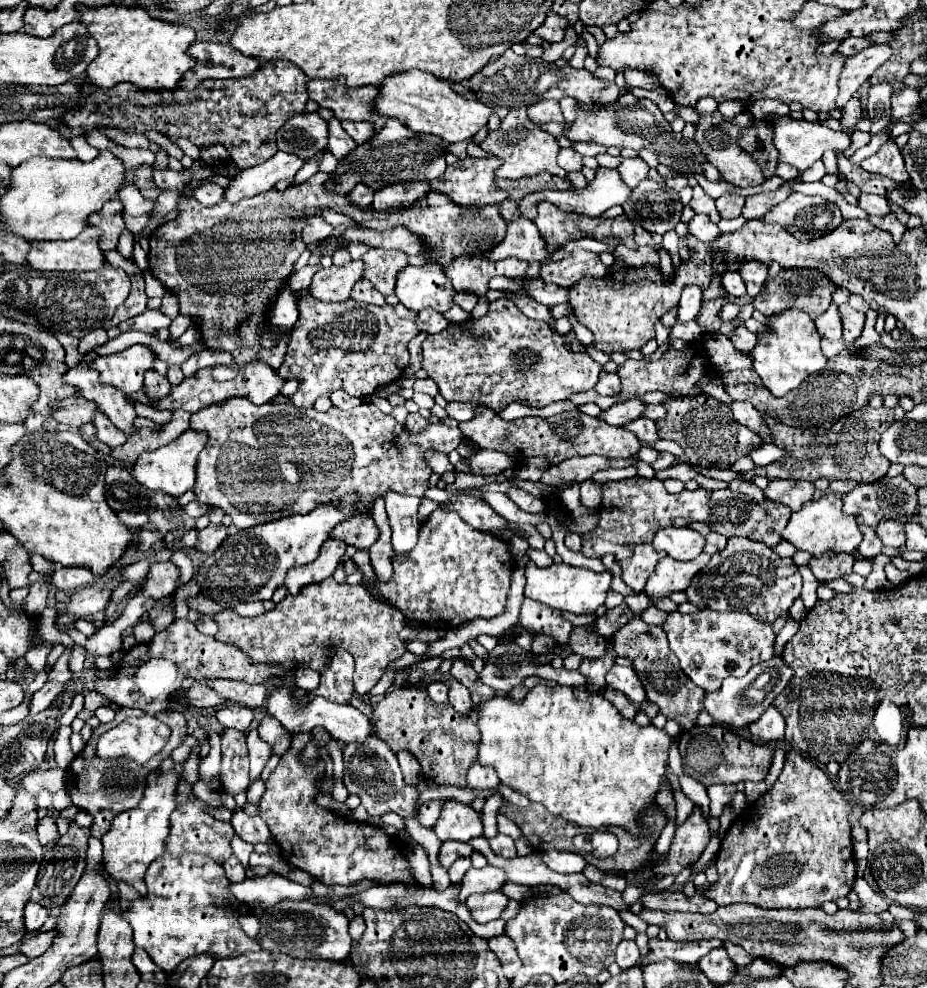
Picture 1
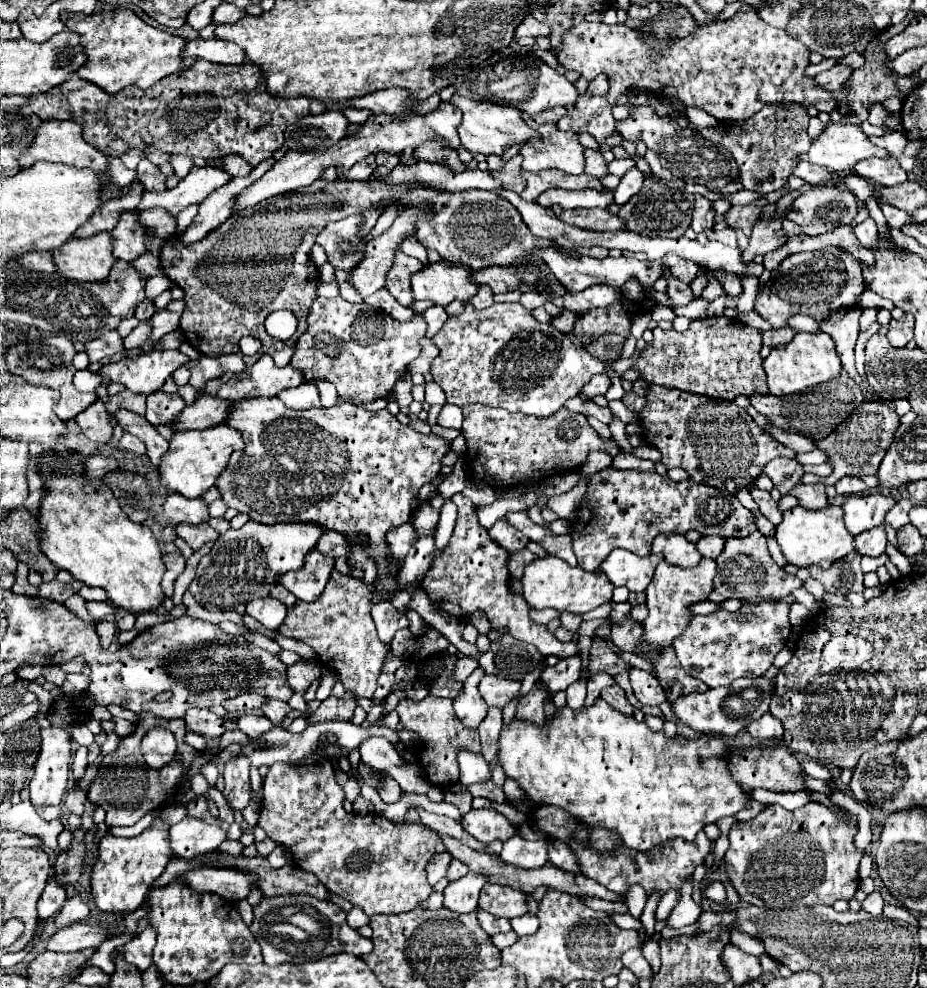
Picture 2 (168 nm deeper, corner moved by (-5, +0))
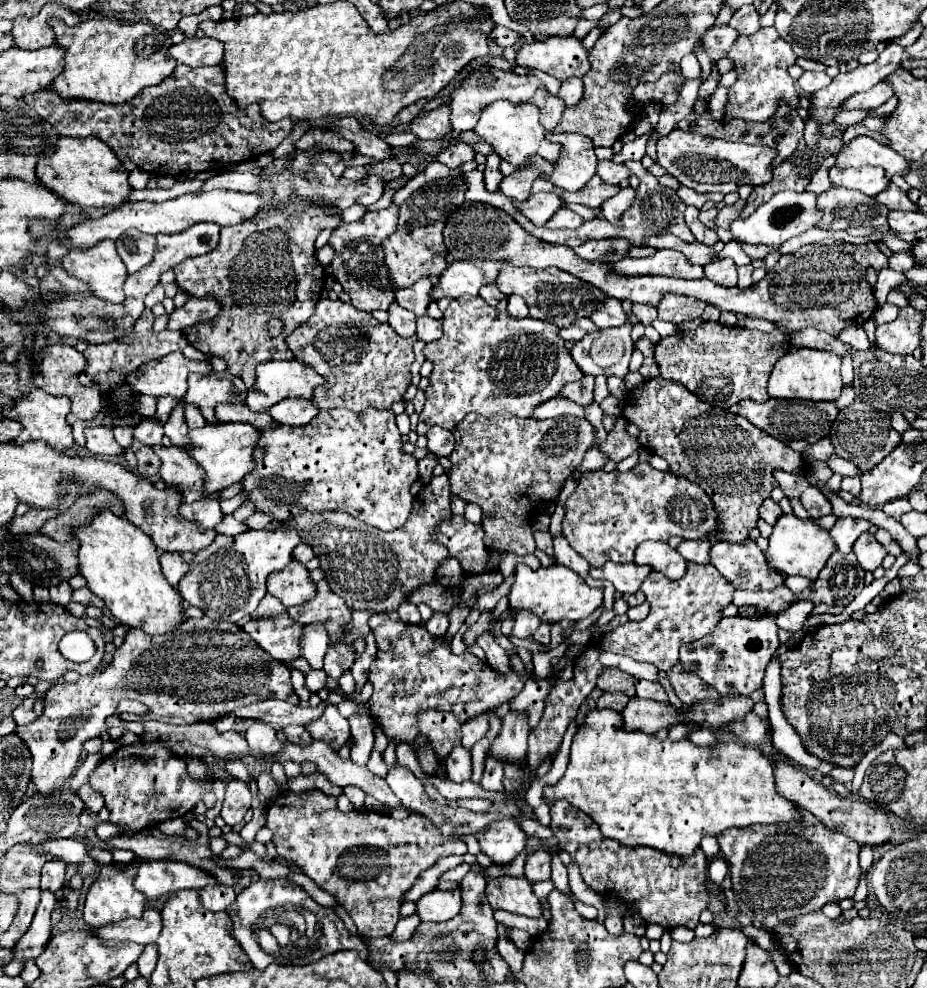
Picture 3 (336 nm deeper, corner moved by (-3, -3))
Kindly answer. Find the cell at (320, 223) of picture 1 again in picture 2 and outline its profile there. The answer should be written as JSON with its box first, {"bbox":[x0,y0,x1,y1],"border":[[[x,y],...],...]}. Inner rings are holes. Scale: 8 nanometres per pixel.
{"bbox":[316,217,364,271],"border":[[[346,217],[334,223],[328,223],[322,233],[318,233],[316,243],[324,247],[328,257],[334,257],[334,267],[350,271],[362,261],[364,243],[358,239],[360,217]]]}

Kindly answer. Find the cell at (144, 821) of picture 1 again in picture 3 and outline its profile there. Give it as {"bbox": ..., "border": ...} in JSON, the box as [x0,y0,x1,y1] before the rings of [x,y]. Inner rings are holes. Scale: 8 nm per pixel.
{"bbox":[84,864,144,930],"border":[[[128,864],[122,872],[112,870],[112,866],[104,866],[94,884],[90,886],[86,894],[84,904],[84,922],[96,930],[120,920],[126,920],[130,916],[140,916],[144,912],[144,896],[132,888],[132,882],[136,878],[136,864]]]}

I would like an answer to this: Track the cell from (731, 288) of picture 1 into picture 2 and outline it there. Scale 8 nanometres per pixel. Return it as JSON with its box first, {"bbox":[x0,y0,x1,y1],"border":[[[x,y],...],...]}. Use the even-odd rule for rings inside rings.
{"bbox":[714,271,742,297],"border":[[[714,271],[714,275],[720,281],[720,285],[724,287],[726,295],[730,295],[730,297],[740,297],[742,295],[742,281],[740,281],[738,275],[724,273],[724,271]]]}

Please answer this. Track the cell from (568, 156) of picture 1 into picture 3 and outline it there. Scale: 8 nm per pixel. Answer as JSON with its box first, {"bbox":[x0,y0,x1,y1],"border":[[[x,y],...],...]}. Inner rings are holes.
{"bbox":[598,160,632,184],"border":[[[600,160],[598,162],[598,176],[604,182],[610,184],[620,184],[622,180],[628,180],[632,176],[632,172],[624,166],[624,164],[616,164],[612,160]]]}

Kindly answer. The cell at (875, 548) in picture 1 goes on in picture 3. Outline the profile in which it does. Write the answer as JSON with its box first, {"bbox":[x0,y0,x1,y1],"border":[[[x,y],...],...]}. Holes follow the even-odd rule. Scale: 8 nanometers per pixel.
{"bbox":[854,532,886,572],"border":[[[864,532],[856,542],[854,542],[854,554],[860,560],[860,566],[868,572],[874,572],[884,556],[886,556],[886,548],[874,538],[874,534]]]}

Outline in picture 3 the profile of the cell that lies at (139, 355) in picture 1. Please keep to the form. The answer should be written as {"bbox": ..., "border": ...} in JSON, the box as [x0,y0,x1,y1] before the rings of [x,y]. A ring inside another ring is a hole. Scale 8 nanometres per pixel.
{"bbox":[128,352,212,400],"border":[[[170,352],[140,368],[136,376],[128,376],[128,384],[138,394],[154,398],[172,396],[180,400],[186,394],[186,376],[192,372],[210,374],[212,364],[208,360],[188,360],[182,352]]]}

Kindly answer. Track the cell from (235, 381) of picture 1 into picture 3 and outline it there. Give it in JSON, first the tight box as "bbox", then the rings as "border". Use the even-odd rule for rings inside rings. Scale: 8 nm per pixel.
{"bbox":[248,360,326,412],"border":[[[296,360],[264,362],[256,370],[256,384],[248,390],[248,406],[254,412],[264,412],[272,404],[276,404],[284,398],[306,398],[306,400],[310,400],[314,396],[314,388],[320,384],[326,384],[324,378],[320,378],[320,374],[316,374],[316,370],[312,370],[310,366],[304,366],[304,362],[296,362]]]}

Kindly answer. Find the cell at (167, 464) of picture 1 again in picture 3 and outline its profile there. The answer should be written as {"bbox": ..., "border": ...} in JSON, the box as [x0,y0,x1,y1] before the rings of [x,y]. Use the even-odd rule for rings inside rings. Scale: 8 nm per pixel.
{"bbox":[188,422,262,492],"border":[[[226,422],[218,426],[204,426],[198,430],[190,430],[188,436],[192,440],[192,448],[188,452],[190,458],[194,458],[206,470],[206,492],[218,492],[236,482],[242,482],[244,476],[254,468],[252,452],[262,432],[244,422]]]}

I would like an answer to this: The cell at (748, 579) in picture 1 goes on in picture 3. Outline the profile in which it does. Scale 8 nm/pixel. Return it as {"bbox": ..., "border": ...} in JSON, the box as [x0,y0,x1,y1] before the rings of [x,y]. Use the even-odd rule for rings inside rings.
{"bbox":[710,538,784,590],"border":[[[750,538],[740,544],[714,542],[710,548],[710,564],[736,566],[734,572],[722,568],[722,574],[732,580],[736,588],[772,590],[784,584],[782,576],[764,564],[764,552]]]}

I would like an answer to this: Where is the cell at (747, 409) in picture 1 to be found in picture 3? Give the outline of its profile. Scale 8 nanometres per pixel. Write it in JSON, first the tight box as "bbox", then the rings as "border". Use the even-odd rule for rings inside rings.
{"bbox":[802,438,834,462],"border":[[[822,438],[822,440],[818,440],[816,444],[808,446],[802,454],[804,454],[804,458],[806,458],[808,462],[812,462],[812,460],[824,460],[824,462],[826,462],[826,460],[834,454],[834,446],[832,446],[830,438]]]}

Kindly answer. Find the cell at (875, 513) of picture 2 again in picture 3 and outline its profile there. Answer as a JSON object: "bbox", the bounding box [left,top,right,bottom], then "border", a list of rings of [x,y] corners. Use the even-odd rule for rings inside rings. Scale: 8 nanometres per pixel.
{"bbox":[830,518,868,554],"border":[[[838,518],[836,524],[832,526],[830,534],[832,540],[836,542],[836,548],[844,554],[852,552],[852,544],[858,540],[862,532],[868,530],[868,520],[856,520],[856,518]]]}

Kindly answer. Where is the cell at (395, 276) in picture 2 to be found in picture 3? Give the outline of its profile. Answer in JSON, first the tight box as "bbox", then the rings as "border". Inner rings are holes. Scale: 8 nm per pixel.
{"bbox":[396,278,432,316],"border":[[[422,278],[418,280],[416,284],[404,288],[404,290],[398,290],[396,292],[396,302],[414,312],[416,316],[426,316],[426,310],[428,310],[428,304],[430,304],[430,290],[432,290],[432,284],[428,278]]]}

